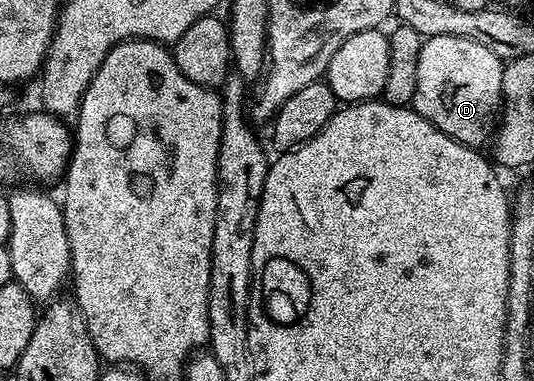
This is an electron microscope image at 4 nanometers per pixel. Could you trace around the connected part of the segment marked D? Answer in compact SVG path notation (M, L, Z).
M439 35L425 38L419 52L419 73L411 106L439 132L451 136L464 146L481 148L494 137L495 127L503 109L503 76L505 66L501 58L481 43L463 36Z

